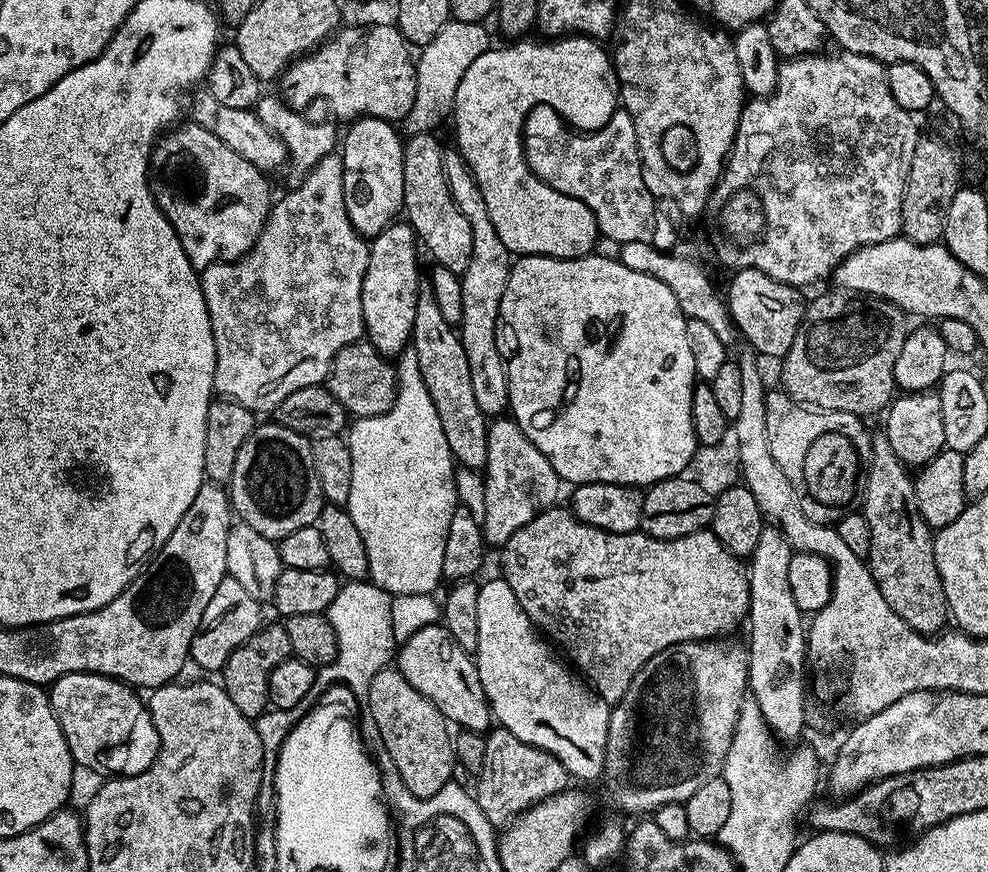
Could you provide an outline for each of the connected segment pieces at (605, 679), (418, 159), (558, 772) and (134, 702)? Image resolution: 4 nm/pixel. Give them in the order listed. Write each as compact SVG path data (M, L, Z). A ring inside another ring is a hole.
M560 507L540 512L522 530L510 534L500 556L504 563L502 579L514 590L514 598L537 629L564 647L563 655L608 705L621 700L633 676L654 654L693 640L723 637L723 632L732 632L745 623L750 602L745 561L730 554L712 531L673 540L659 540L639 530L614 534L584 524L567 507Z
M431 132L409 135L404 145L404 165L402 182L404 183L403 215L407 223L416 232L416 239L433 256L435 263L449 268L452 272L463 274L470 266L470 254L474 250L474 234L466 214L458 210L450 194L450 186L444 173L445 149L435 140Z
M496 726L486 736L486 762L478 774L480 785L474 788L476 801L482 806L482 814L493 826L507 826L521 816L527 808L532 808L539 800L545 800L547 796L559 797L560 791L570 783L570 777L566 766L546 750L542 750L533 744L522 742L522 738L514 738L506 729Z
M71 672L50 686L52 709L73 761L90 771L101 768L113 777L137 776L160 753L158 730L141 693L131 684L93 672ZM137 692L137 693L136 693Z

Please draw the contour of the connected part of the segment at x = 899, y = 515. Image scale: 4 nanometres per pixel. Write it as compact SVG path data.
M876 434L871 437L870 443L872 458L866 465L866 475L862 480L862 511L866 522L870 522L870 550L866 563L890 610L894 610L894 614L898 614L898 618L902 618L902 622L909 624L914 631L931 637L939 633L945 627L943 624L950 620L946 590L934 562L934 532L920 513L913 477L910 474L908 477L909 469L900 461L898 454L890 450L890 442L882 434Z

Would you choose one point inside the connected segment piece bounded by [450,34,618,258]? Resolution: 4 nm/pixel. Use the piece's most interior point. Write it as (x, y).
(568, 74)

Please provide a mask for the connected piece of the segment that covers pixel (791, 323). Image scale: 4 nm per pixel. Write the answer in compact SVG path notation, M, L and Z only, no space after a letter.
M741 268L733 271L731 276L732 281L728 284L728 292L726 291L726 303L735 331L739 335L741 332L761 357L783 358L790 350L804 320L806 300L800 297L801 293L792 285L778 282L770 278L770 274L762 274L762 270Z

